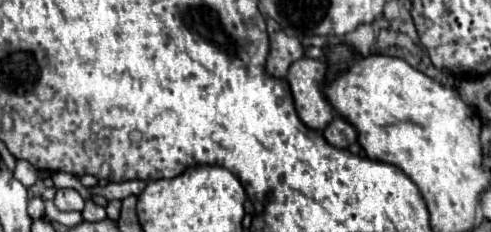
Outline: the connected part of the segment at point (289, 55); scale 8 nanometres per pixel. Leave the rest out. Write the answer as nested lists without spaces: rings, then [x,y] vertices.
[[[280,31],[270,39],[270,55],[266,61],[266,71],[276,79],[284,79],[288,67],[302,55],[304,55],[304,47],[298,41],[298,37],[290,37]]]

